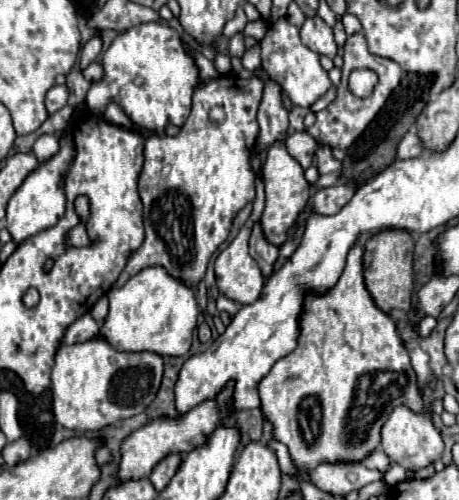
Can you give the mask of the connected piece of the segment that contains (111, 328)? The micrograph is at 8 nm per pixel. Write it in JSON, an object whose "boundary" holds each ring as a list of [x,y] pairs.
{"boundary":[[[147,267],[139,271],[123,287],[111,289],[107,297],[109,313],[101,325],[99,337],[107,339],[113,349],[125,353],[149,351],[161,357],[181,357],[189,353],[199,317],[195,291],[167,275],[163,267]]]}

